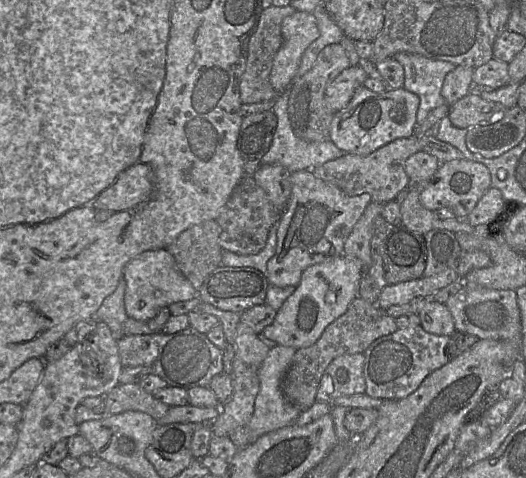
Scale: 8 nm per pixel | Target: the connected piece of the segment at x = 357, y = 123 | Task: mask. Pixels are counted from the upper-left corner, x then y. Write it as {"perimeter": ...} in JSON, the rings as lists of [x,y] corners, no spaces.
{"perimeter":[[[361,86],[348,105],[334,114],[329,139],[345,154],[369,155],[384,145],[415,134],[419,96],[404,88],[374,92]]]}

